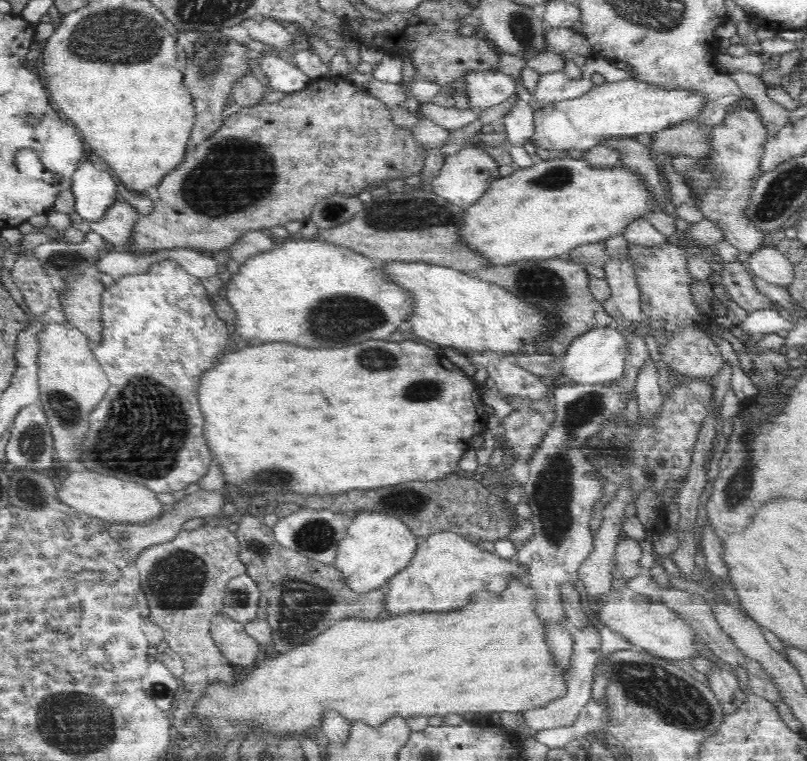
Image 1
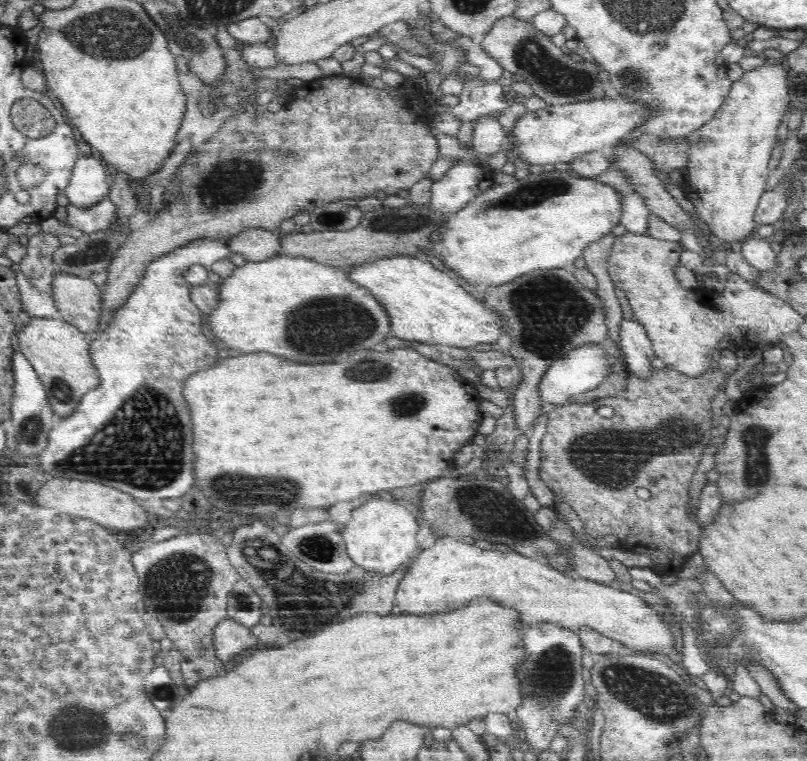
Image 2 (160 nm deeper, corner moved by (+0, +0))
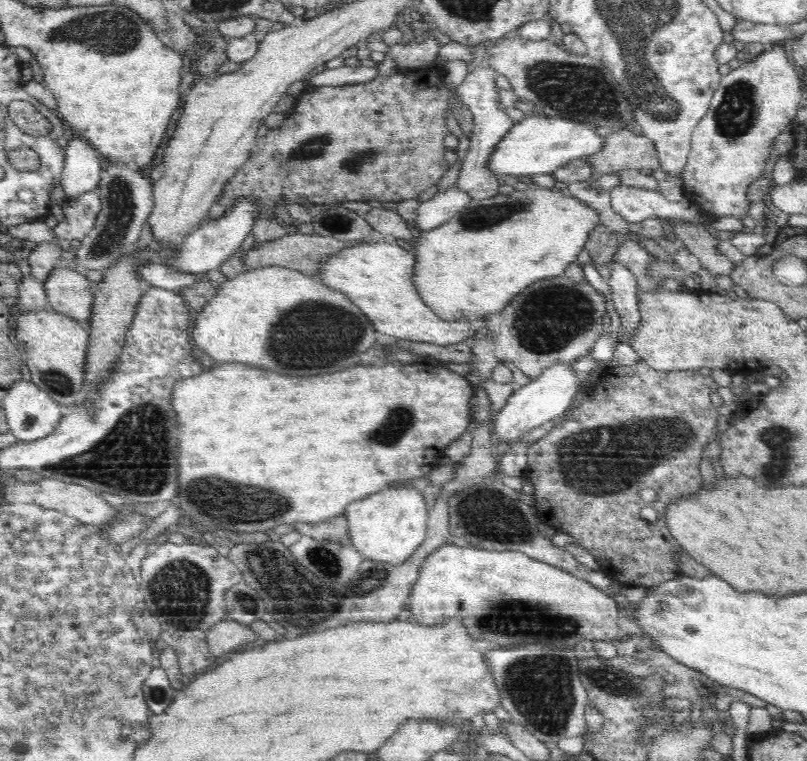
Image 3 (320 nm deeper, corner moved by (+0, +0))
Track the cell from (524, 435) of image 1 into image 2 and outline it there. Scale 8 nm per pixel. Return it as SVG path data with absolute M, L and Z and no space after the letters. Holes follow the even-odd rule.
M570 267L532 271L516 282L489 287L485 292L487 306L508 319L507 348L519 363L519 382L510 404L515 412L520 434L534 428L546 411L539 395L539 382L550 365L560 361L569 351L588 342L604 343L608 337L603 306L594 292L584 288L571 273Z

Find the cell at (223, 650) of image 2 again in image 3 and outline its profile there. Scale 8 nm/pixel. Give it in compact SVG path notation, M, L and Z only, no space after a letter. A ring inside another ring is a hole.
M224 620L217 623L207 632L206 641L214 657L222 656L227 652L236 652L246 642L258 640L258 634L249 625L238 621Z

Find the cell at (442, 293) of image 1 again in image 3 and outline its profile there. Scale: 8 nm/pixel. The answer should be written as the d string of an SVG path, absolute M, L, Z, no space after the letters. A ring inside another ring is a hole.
M393 240L388 241L372 241L372 242L360 242L359 245L349 246L348 248L342 250L342 252L338 252L334 257L328 257L326 261L323 262L322 265L319 266L318 279L324 283L326 286L332 286L332 290L340 290L342 294L348 294L348 298L352 299L352 303L356 304L356 307L360 308L360 311L364 312L368 321L372 324L372 326L376 326L376 330L378 332L382 332L382 334L388 334L388 336L396 336L398 339L407 339L408 341L413 342L427 342L436 344L439 346L446 345L456 345L458 342L462 342L462 340L466 340L466 336L472 332L472 336L474 336L474 330L470 328L470 321L455 321L454 323L446 323L446 321L436 317L436 313L432 311L432 309L428 309L426 305L424 305L424 301L420 299L420 296L417 294L416 287L412 283L412 277L414 272L414 263L415 263L415 254L410 251L406 251L404 248L397 245Z

